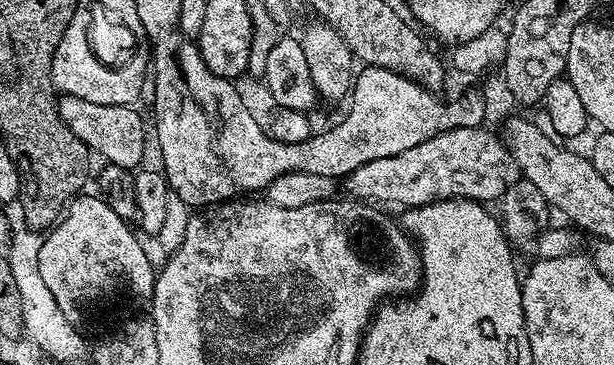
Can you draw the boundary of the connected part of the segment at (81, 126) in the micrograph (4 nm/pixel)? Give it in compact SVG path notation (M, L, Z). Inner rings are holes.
M60 95L57 98L57 107L59 116L66 122L66 127L82 140L91 152L97 156L102 155L105 162L128 170L133 170L140 165L138 163L146 147L146 129L135 106L94 105L73 95Z

